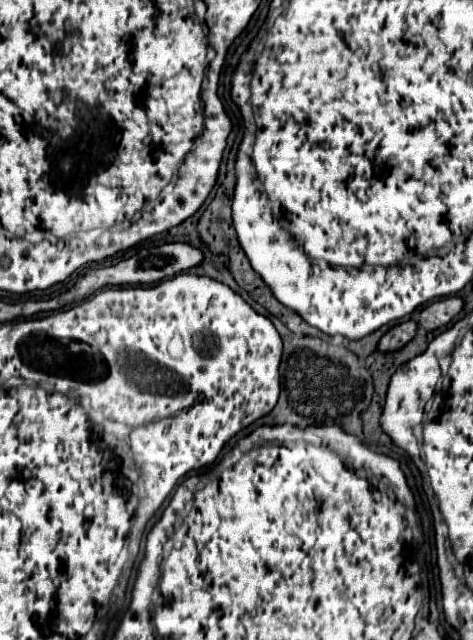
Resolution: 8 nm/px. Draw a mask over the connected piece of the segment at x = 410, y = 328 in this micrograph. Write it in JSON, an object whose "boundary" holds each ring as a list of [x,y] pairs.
{"boundary":[[[405,321],[405,323],[399,323],[399,325],[391,327],[381,337],[381,341],[377,343],[377,351],[389,353],[389,351],[401,349],[405,343],[409,343],[415,337],[415,331],[417,331],[417,323],[415,321]]]}

